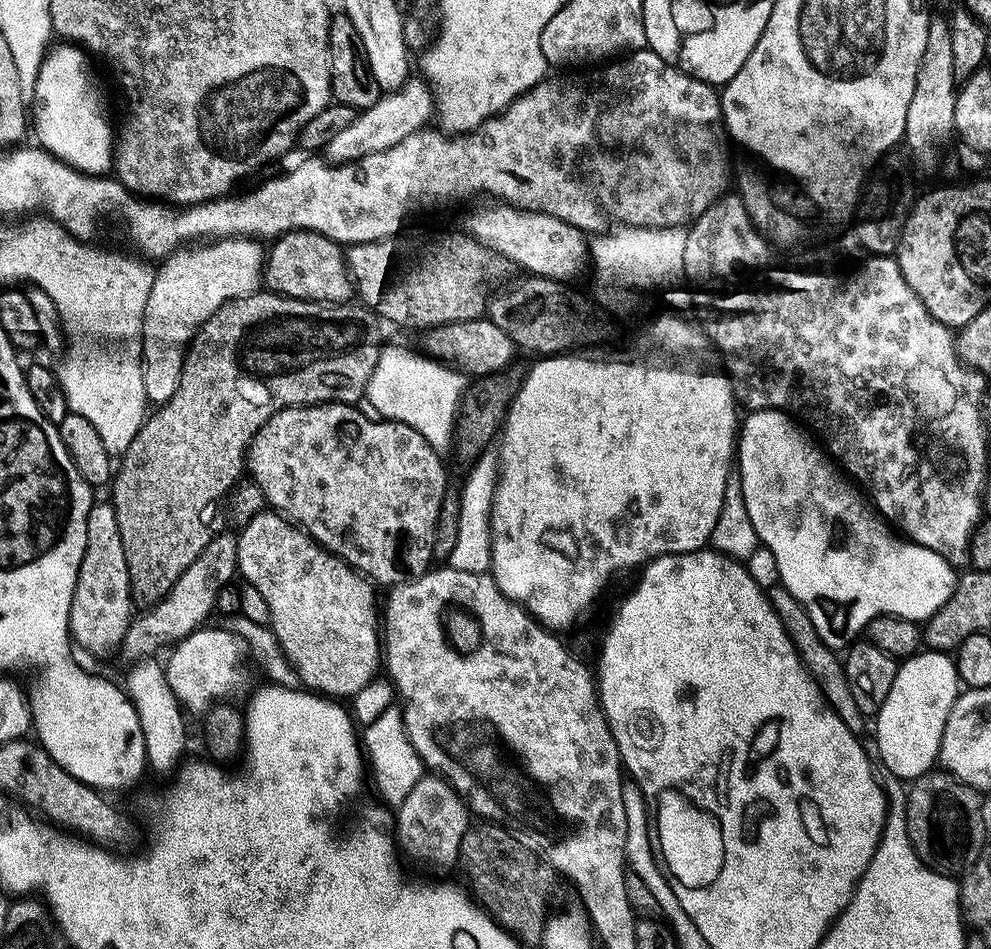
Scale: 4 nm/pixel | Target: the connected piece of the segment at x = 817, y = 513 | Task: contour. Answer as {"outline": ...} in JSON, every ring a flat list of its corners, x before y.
{"outline":[[756,410,751,413,752,417,749,420,747,417,743,421,738,433,738,479,744,494,746,510,749,511,750,522,753,523,754,530,759,536,759,543,771,550,774,558,778,558,780,584,787,588,788,593,808,611,810,622,814,622,814,630,818,630,818,638,822,638,822,642,826,642,828,648,835,649,837,647,836,639,844,632,844,612,860,614,860,600,945,600,950,602,950,598,956,593,958,583,958,572,952,569,950,562,952,560,947,555,940,555,934,550,912,543,907,538,901,538,899,535,892,536,893,529,869,507,865,497,843,475,840,477,832,469,831,462,804,437,803,430,786,413,776,411]]}

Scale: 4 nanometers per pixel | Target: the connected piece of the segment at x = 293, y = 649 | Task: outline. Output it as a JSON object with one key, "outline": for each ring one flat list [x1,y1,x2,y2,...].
{"outline":[[264,510,259,516,253,518,252,521,242,528,238,539,238,569,241,577,245,576,247,583,258,590,258,594,262,594,269,606,270,631,274,637,275,643,280,643,280,648,284,651,286,659,292,663,294,671,300,675,300,680,305,689,311,690,313,693,319,694,325,698,344,698,340,696,356,696,363,688,368,688,372,684,372,679,376,676,376,671,382,668,382,630,380,634,380,600,376,597,378,591,377,585,369,580,367,576,351,568,348,563,341,560,338,556,333,556,331,552,327,552,325,548,320,547,303,528,292,523,291,520,280,515,275,510]]}

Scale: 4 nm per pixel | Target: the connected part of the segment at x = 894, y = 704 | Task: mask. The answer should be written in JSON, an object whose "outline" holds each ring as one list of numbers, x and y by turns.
{"outline":[[924,650,900,664,894,690,890,690,886,706,874,720,880,756,898,779,915,782,937,767,936,759,940,747,945,747,954,702,961,691,960,675,951,655]]}

